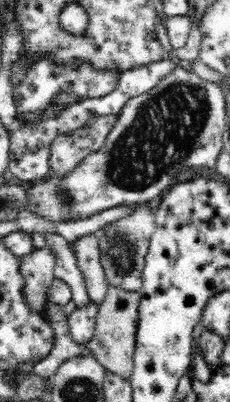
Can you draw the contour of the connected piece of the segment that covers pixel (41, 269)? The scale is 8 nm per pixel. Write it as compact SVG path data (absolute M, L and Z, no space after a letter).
M44 247L31 252L22 260L23 266L20 271L25 277L24 286L26 286L24 298L32 306L32 310L43 313L50 303L47 292L53 282L54 268L59 262L57 253Z

